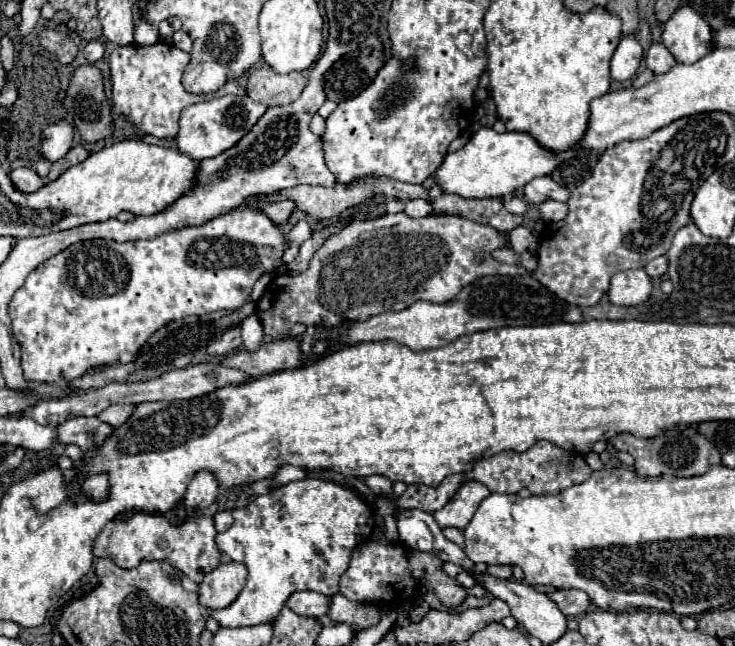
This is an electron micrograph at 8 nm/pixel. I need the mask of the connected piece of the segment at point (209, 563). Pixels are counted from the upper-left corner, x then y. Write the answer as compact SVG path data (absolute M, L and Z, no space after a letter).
M133 512L131 518L113 518L99 532L93 542L95 558L111 558L119 568L137 568L143 560L165 560L179 568L193 582L201 582L205 574L217 568L223 560L221 550L215 544L215 524L213 516L189 516L183 524L171 524L163 514Z

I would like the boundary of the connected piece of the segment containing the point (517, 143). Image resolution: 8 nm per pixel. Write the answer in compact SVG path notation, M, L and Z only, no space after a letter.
M481 128L461 150L445 154L443 162L435 170L435 182L445 194L463 198L503 198L521 190L533 178L551 174L559 162L575 156L575 152L575 148L561 154L549 152L523 132L497 134L491 128Z

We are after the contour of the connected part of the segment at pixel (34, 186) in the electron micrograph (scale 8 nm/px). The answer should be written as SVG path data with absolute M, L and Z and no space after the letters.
M21 166L21 168L11 170L9 176L11 176L13 184L15 184L21 192L35 192L35 190L39 190L39 188L45 184L45 180L43 180L35 170L31 170L31 168L27 168L27 166Z

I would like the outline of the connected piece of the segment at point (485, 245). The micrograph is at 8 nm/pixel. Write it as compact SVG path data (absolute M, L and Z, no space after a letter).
M399 212L399 214L385 214L375 220L353 220L349 226L343 226L337 234L325 240L325 244L313 254L313 260L303 274L275 276L273 282L267 286L267 290L275 290L275 284L285 284L285 288L277 294L277 298L273 296L273 300L263 294L263 298L257 302L257 316L261 318L263 330L267 336L283 338L287 336L289 328L295 322L305 324L305 326L335 328L335 326L341 326L345 320L363 322L369 316L375 316L381 312L405 310L409 304L417 300L449 302L451 298L459 294L463 286L487 274L501 274L501 276L527 274L523 266L509 266L509 264L497 262L491 256L491 250L505 246L505 244L507 244L505 238L491 226L477 224L473 220L467 220L461 216L449 216L449 214L429 214L425 218L409 218L405 212Z

